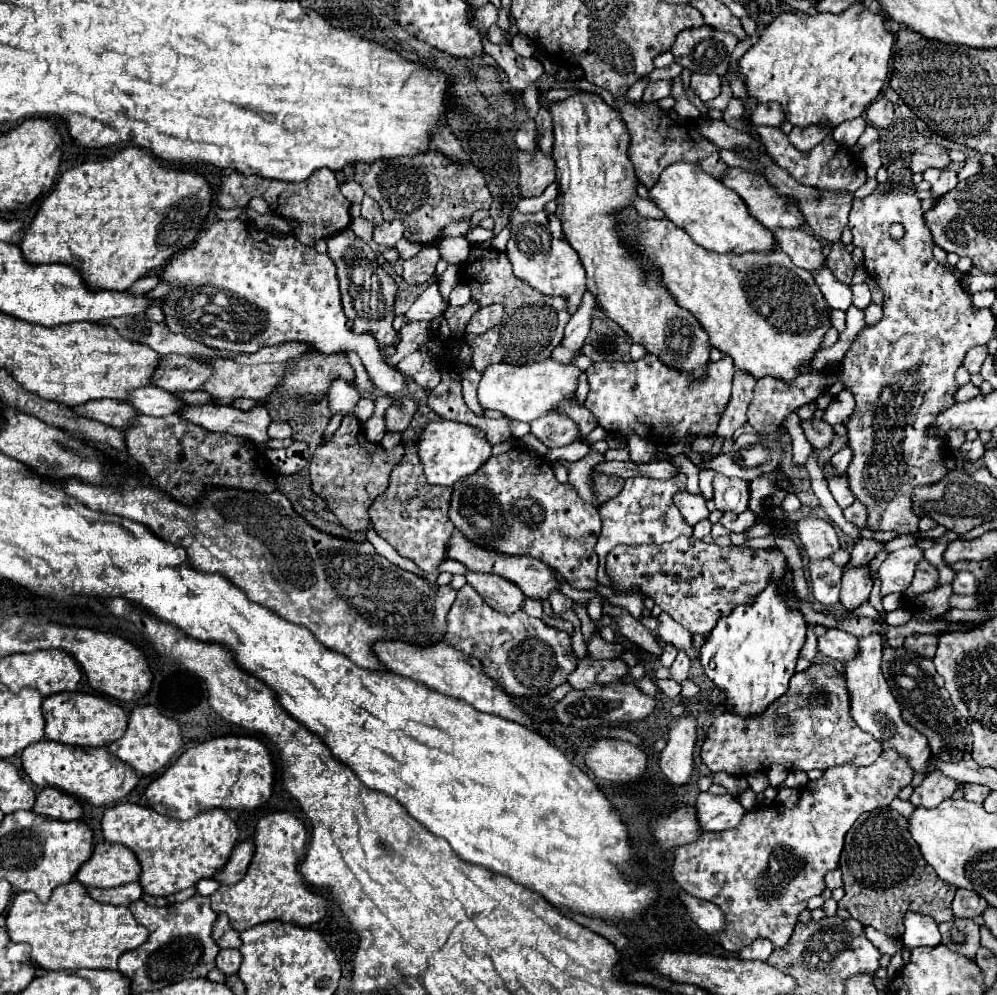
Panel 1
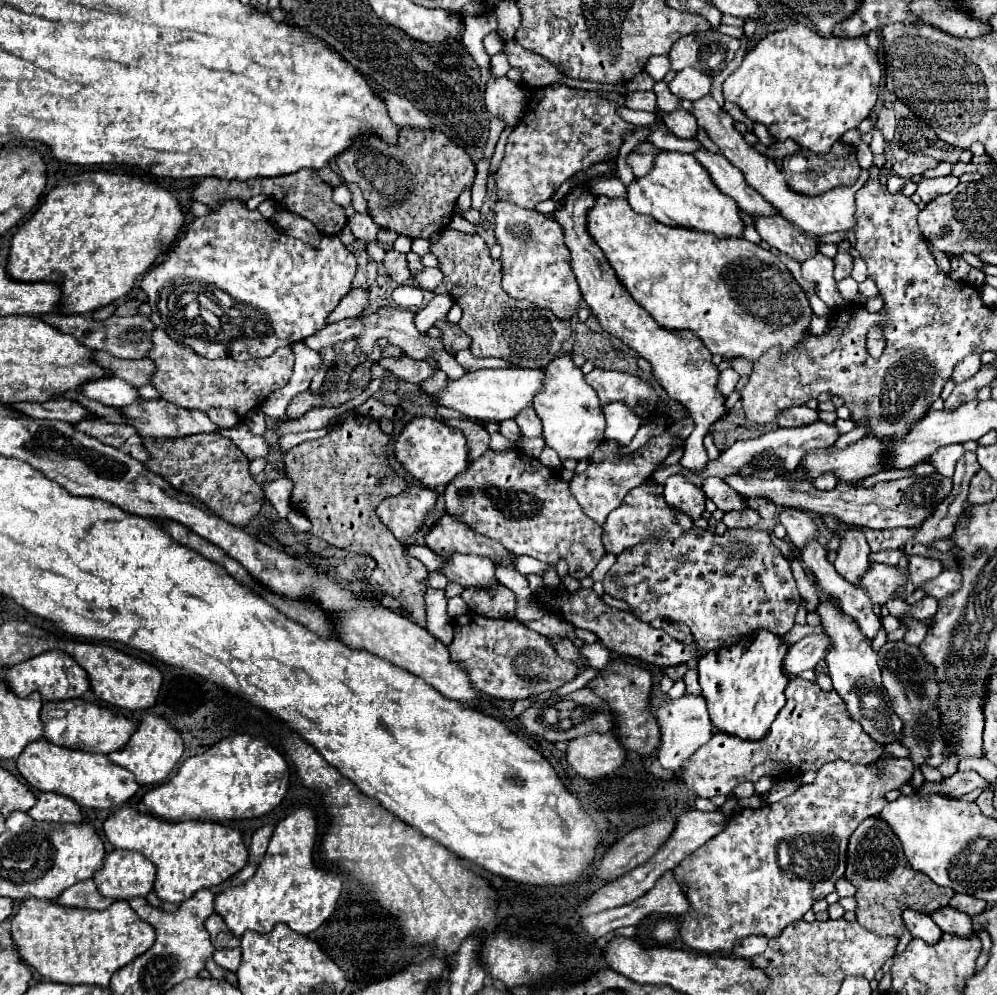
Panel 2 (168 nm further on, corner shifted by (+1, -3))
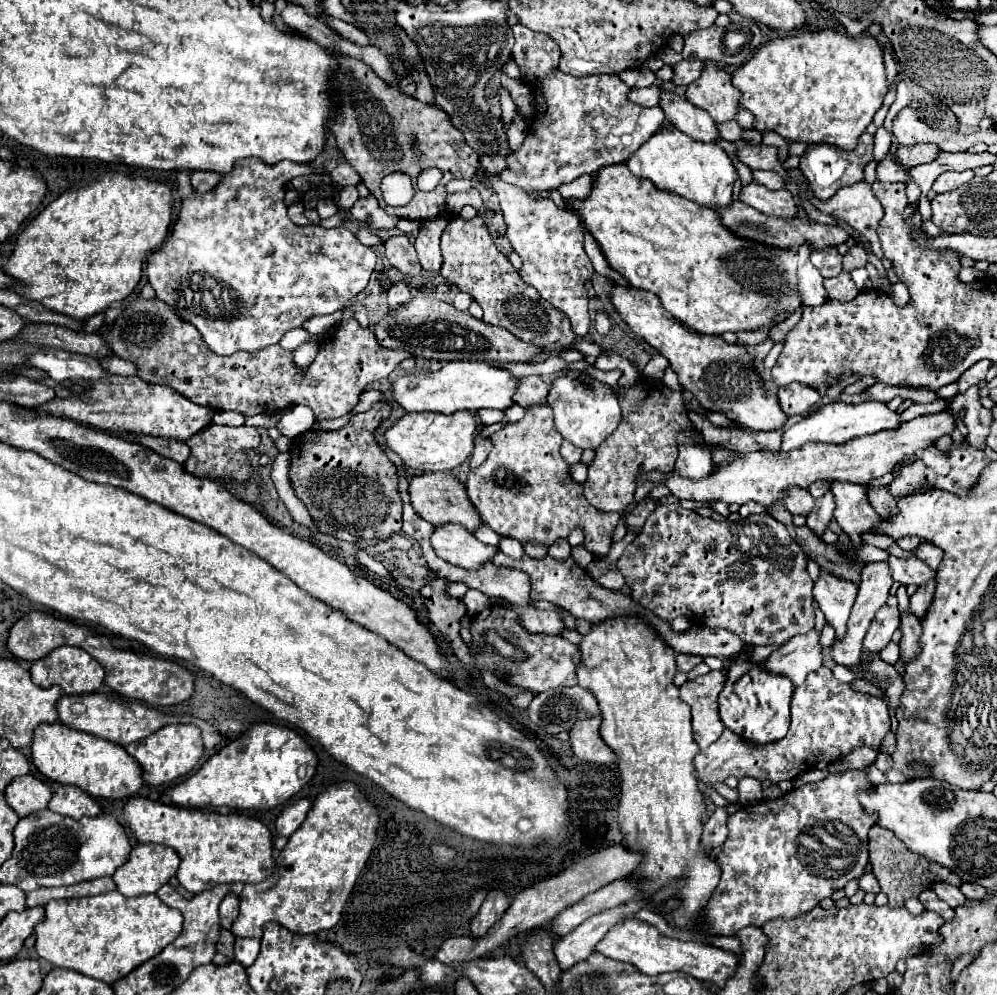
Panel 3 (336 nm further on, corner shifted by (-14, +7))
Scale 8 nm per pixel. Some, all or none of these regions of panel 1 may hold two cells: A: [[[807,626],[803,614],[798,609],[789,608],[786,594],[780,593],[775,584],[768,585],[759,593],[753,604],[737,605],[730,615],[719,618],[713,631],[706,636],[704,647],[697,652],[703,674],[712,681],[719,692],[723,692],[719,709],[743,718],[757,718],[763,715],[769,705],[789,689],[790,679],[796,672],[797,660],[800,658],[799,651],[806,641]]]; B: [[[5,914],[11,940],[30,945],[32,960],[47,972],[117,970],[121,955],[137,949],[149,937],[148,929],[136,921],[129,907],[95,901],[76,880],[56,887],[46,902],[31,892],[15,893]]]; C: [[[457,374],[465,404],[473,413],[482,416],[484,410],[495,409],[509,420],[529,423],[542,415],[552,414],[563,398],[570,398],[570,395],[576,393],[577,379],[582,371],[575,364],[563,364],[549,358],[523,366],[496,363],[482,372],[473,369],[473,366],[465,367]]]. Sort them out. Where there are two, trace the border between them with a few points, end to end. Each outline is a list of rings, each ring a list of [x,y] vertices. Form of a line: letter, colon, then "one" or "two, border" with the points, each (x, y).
A: one
B: one
C: two, border (482, 372), (476, 385), (475, 394), (478, 404), (484, 409)

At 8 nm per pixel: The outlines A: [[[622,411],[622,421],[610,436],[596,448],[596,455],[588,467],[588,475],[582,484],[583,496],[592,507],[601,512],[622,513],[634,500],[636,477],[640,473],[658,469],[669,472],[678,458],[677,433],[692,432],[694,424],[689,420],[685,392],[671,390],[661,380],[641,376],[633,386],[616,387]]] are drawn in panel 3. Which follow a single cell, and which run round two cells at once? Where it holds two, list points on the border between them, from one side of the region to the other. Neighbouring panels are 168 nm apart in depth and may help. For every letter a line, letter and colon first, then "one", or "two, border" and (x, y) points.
A: one

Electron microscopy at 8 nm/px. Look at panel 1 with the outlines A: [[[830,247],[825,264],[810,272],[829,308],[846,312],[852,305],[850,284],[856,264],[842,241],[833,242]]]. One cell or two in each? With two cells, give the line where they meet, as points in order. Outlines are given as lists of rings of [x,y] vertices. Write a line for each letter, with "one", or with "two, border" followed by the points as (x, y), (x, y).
A: two, border (825, 262), (837, 279), (849, 285)

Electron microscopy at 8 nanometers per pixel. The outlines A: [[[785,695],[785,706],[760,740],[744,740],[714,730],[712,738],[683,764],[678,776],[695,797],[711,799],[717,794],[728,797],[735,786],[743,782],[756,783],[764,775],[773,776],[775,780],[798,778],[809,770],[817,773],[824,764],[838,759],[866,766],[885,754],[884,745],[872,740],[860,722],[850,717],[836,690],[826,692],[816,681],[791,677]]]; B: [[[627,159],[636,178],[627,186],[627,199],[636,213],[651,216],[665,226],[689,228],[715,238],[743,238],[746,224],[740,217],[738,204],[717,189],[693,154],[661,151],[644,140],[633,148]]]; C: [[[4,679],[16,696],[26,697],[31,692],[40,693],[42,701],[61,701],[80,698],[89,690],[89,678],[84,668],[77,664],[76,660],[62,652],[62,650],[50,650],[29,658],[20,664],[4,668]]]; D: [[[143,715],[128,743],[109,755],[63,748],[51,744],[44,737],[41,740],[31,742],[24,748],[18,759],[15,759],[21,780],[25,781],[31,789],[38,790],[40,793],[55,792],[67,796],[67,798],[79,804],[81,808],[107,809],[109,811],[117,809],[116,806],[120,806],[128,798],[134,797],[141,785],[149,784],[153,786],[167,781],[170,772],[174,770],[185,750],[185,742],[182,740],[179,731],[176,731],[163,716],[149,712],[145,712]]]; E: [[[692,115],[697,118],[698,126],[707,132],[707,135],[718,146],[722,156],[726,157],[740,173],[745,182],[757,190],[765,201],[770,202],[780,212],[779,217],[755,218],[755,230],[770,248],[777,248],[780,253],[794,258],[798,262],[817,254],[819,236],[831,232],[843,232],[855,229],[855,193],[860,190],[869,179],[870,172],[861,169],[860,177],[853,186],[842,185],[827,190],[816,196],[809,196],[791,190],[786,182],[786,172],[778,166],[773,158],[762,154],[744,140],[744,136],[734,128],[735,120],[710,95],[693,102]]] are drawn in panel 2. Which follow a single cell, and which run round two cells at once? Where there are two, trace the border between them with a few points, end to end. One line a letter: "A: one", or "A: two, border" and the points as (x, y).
A: one
B: two, border (661, 151), (653, 161), (651, 169), (642, 177), (636, 179)
C: one
D: two, border (109, 755), (115, 763), (121, 765), (132, 774), (139, 786)
E: two, border (780, 215), (801, 231), (812, 234), (816, 238)

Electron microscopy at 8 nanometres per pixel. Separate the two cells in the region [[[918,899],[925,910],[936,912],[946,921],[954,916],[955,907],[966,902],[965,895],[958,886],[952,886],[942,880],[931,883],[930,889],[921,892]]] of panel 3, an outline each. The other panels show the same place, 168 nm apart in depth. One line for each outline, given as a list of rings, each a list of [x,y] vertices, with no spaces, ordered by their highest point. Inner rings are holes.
[[[942,880],[931,883],[930,889],[937,894],[938,898],[947,902],[951,908],[959,907],[966,902],[965,895],[962,894],[958,886],[952,886]]]
[[[931,889],[921,892],[918,899],[925,907],[925,910],[936,912],[941,918],[943,918],[943,920],[951,920],[952,916],[954,916],[954,908],[951,908],[947,902],[938,898],[937,894]]]

